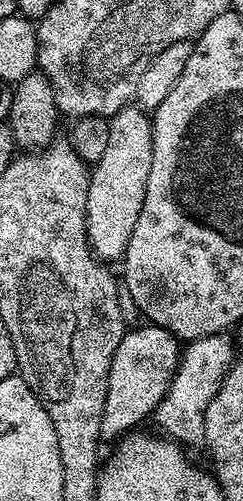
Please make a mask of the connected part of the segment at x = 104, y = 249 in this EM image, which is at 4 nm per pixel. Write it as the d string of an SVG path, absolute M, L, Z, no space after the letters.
M127 105L109 116L110 132L108 145L104 148L104 157L93 164L88 185L88 201L86 202L86 236L90 249L99 260L121 260L128 249L128 241L132 241L132 229L136 229L136 220L140 217L140 209L144 209L144 193L148 189L148 173L152 169L152 137L154 128L147 112L137 105Z

